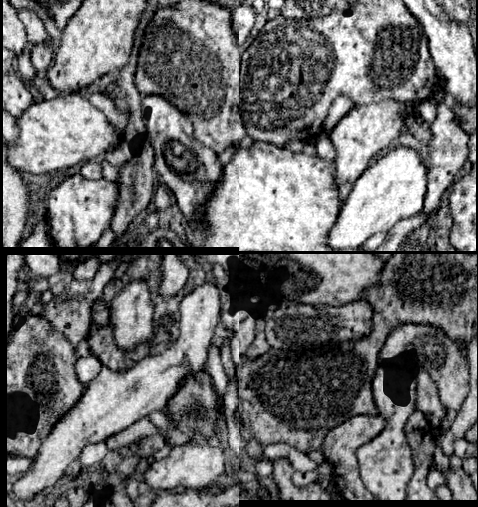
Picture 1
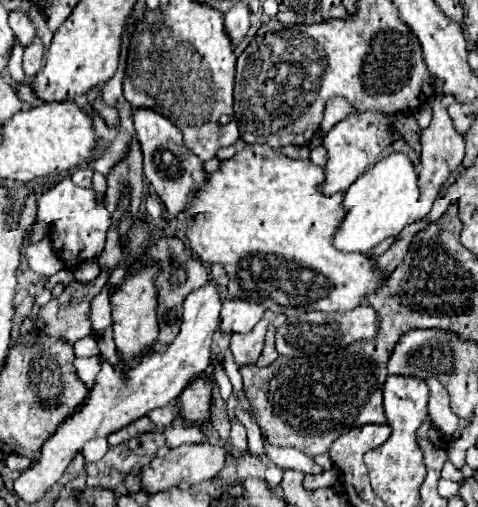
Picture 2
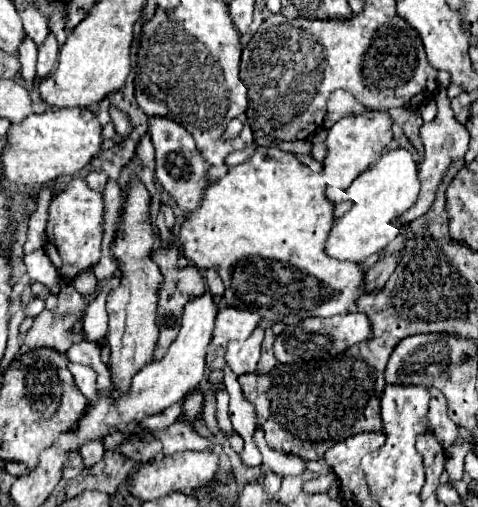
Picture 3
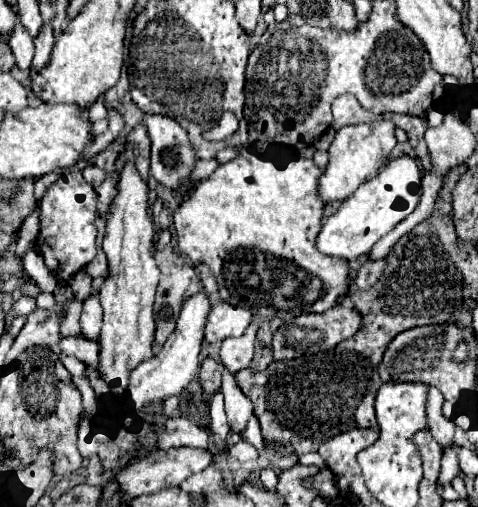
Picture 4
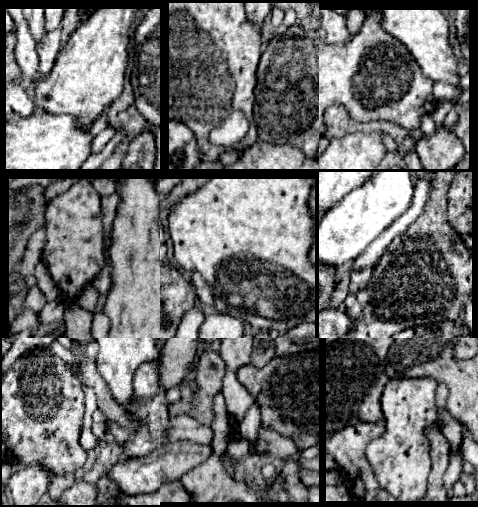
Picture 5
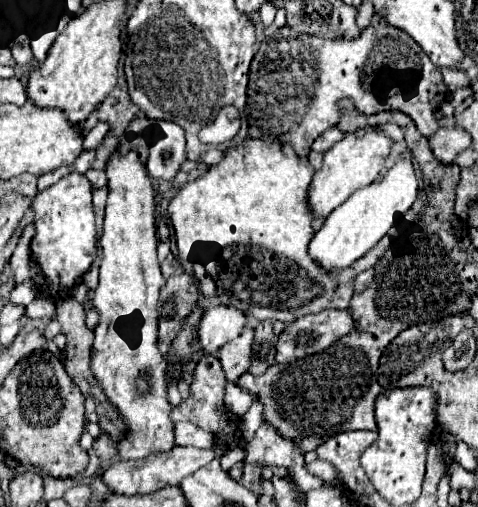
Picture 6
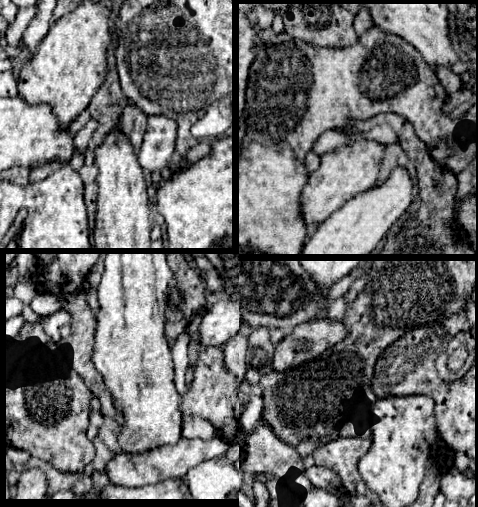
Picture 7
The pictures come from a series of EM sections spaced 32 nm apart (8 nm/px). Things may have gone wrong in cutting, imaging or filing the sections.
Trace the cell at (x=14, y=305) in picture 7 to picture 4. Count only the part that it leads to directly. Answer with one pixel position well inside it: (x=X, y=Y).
(x=25, y=306)

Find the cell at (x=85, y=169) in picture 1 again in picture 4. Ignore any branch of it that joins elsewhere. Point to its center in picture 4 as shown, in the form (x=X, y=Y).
(x=94, y=176)

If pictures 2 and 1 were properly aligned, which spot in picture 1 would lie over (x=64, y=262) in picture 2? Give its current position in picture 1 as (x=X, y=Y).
(x=62, y=264)

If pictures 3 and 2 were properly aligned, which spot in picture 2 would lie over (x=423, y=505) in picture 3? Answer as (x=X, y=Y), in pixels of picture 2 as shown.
(x=426, y=499)

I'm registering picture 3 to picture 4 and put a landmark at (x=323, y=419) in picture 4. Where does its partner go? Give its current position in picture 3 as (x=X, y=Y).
(x=328, y=424)

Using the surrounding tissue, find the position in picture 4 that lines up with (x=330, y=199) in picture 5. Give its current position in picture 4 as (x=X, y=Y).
(x=337, y=197)

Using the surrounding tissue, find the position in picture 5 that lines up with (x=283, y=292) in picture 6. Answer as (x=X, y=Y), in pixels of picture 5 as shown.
(x=279, y=302)

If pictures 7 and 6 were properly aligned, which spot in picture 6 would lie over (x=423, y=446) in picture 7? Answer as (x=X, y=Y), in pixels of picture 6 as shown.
(x=427, y=439)

